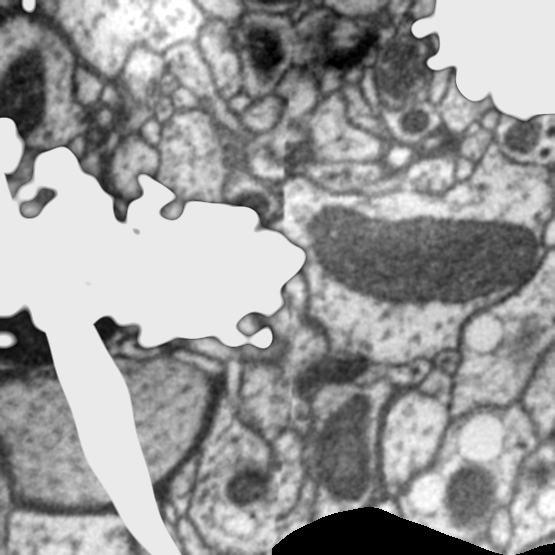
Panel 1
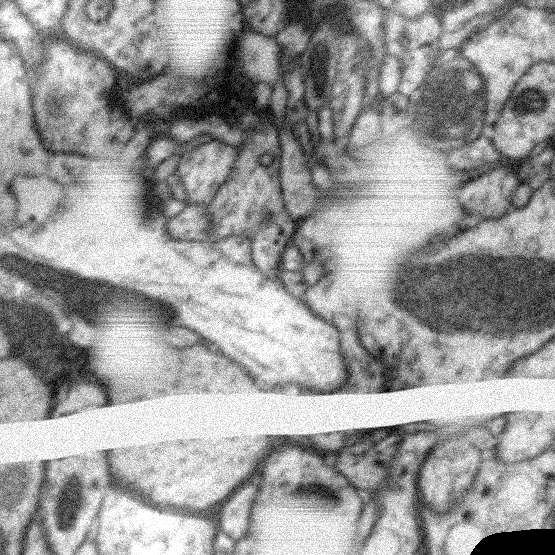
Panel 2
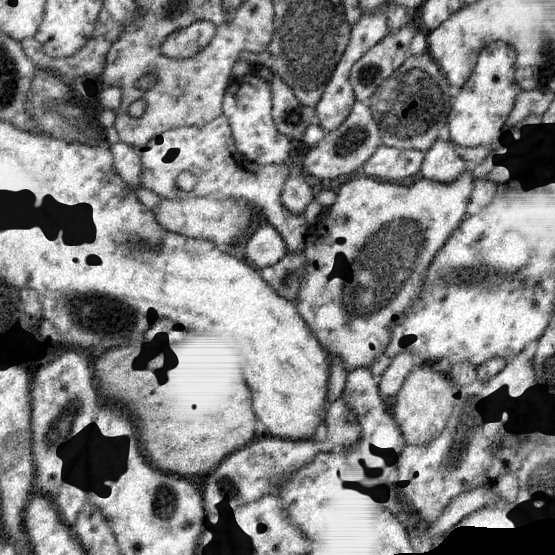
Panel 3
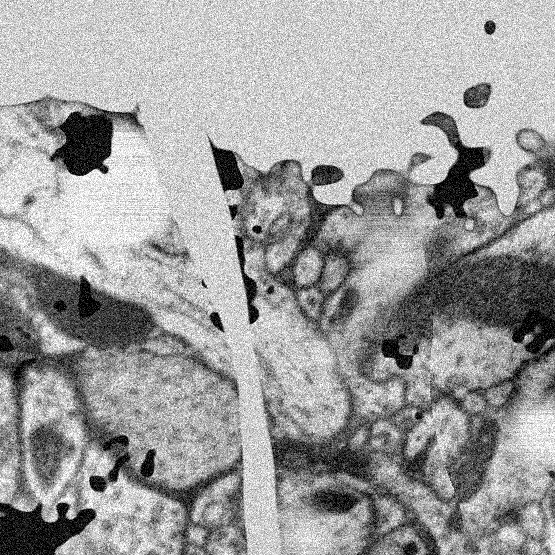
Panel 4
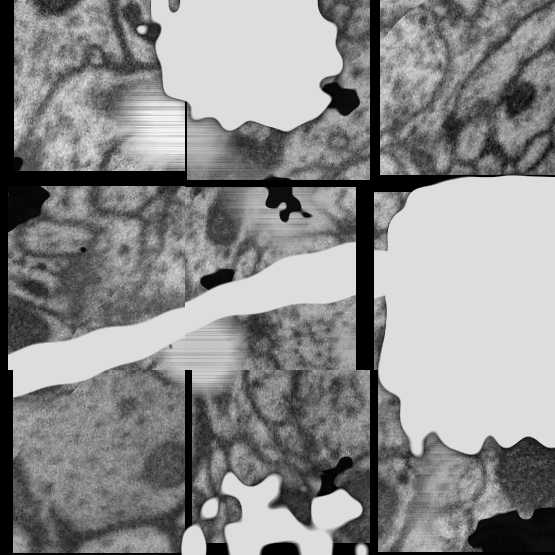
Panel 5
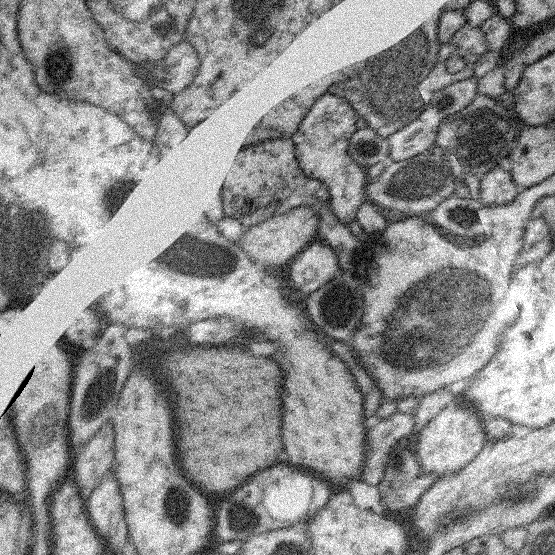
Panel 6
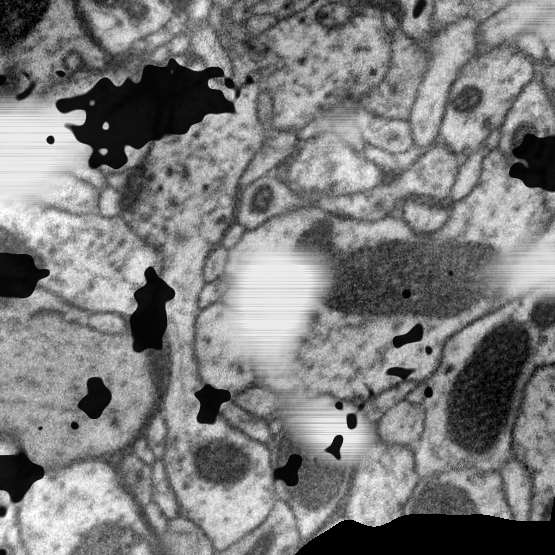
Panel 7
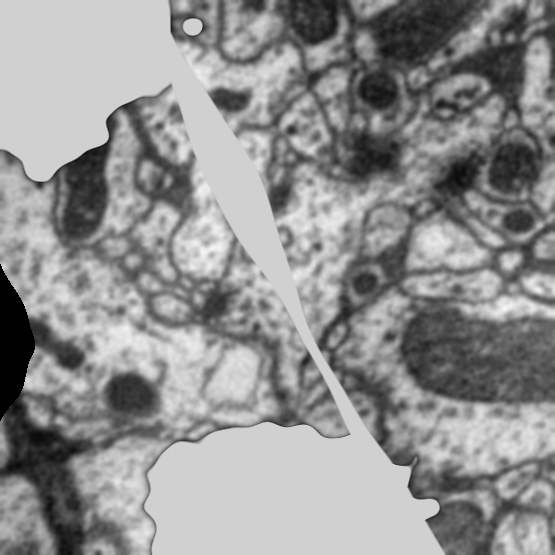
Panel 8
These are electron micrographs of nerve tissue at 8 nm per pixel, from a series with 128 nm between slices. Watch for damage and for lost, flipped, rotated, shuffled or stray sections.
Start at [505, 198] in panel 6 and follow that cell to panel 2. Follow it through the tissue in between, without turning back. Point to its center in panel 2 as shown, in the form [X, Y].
[492, 194]

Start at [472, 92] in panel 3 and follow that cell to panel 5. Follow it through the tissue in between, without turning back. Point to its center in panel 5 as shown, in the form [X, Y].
[531, 105]

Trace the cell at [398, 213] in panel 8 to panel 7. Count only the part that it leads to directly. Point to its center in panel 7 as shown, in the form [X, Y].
[279, 146]

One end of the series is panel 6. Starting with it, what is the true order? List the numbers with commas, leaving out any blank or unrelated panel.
6, 3, 4, 2, 1, 8, 7, 5

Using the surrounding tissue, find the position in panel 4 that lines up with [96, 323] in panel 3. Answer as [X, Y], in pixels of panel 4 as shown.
[93, 325]

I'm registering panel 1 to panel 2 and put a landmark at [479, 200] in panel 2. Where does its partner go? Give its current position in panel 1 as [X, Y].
[427, 167]

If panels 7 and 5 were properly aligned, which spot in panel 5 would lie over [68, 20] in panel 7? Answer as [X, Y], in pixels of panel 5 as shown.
[98, 17]

